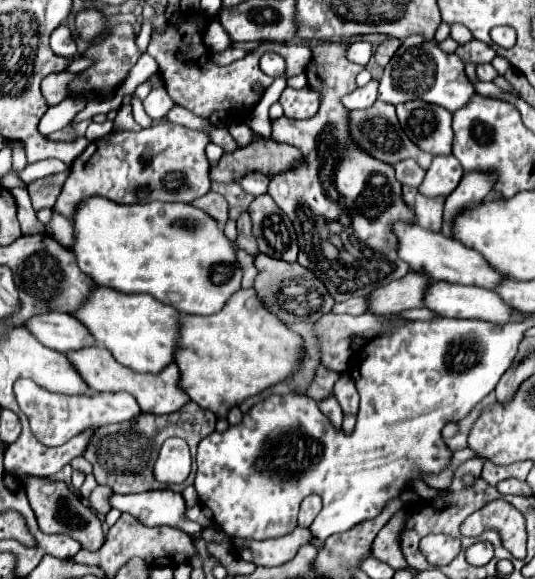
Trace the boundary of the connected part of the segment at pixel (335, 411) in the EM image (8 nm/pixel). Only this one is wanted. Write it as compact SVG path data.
M333 395L325 397L323 401L319 401L319 409L331 419L331 423L335 427L341 427L341 419L343 419L343 413L341 413L341 407L337 405L337 399Z

